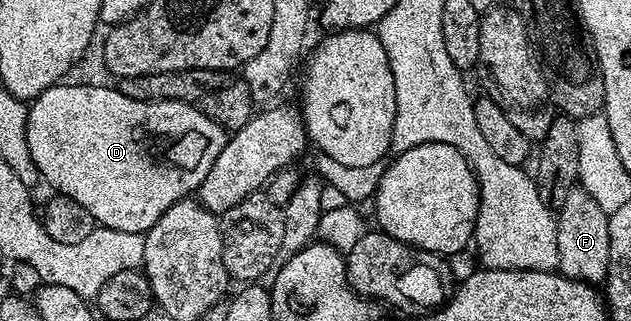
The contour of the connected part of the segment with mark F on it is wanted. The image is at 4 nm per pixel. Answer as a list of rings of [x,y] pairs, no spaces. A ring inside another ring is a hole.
[[[575,187],[568,191],[568,199],[564,199],[557,210],[556,220],[557,272],[592,286],[605,282],[610,250],[610,218],[607,213],[600,211],[599,205],[592,200],[592,195],[588,195],[588,191]]]

